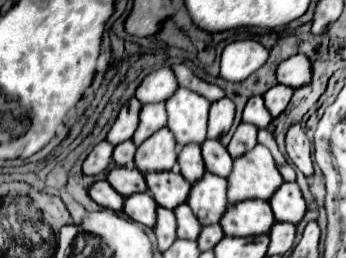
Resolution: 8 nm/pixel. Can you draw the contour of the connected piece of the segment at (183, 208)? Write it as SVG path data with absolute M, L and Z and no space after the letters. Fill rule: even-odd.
M184 202L184 204L176 206L174 214L176 214L176 220L178 220L178 230L176 230L178 238L196 240L196 238L198 238L198 234L200 234L200 230L202 230L202 226L200 226L198 218L192 214L190 206Z

